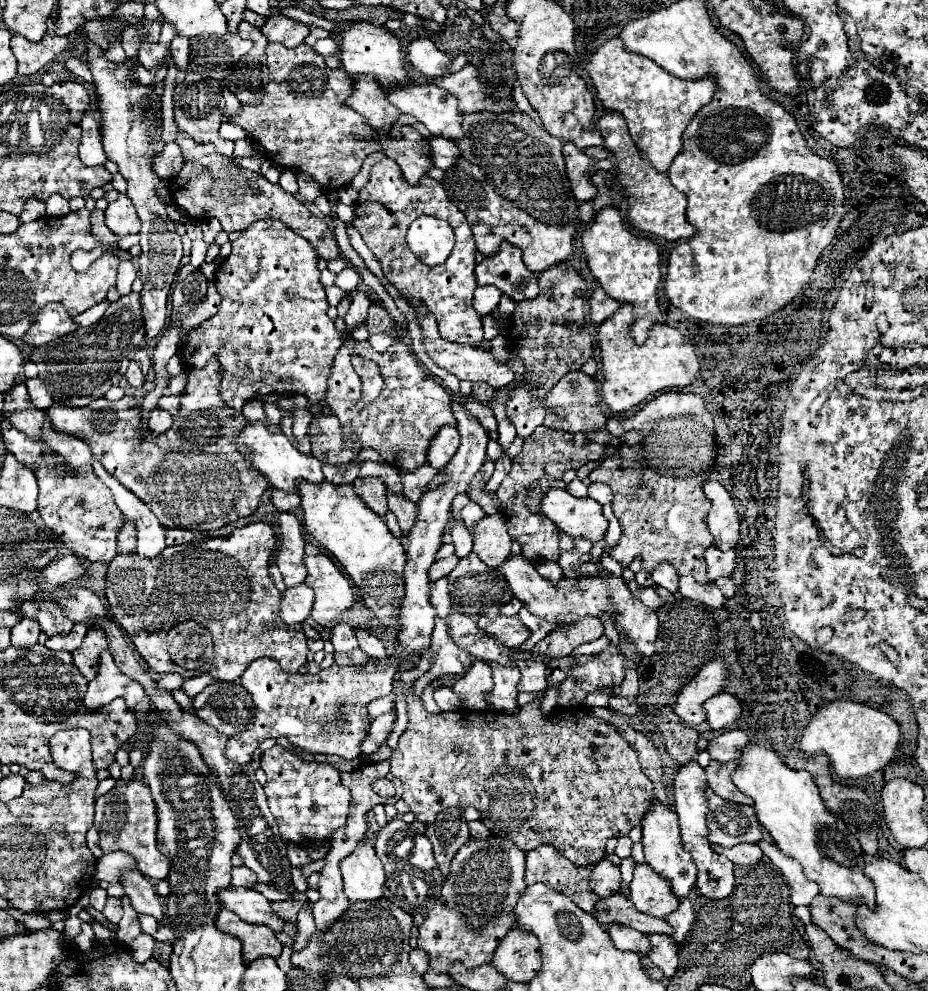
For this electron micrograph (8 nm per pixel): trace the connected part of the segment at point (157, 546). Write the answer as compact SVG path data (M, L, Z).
M97 458L91 460L95 476L113 492L113 498L119 506L119 510L125 514L127 520L131 520L137 528L137 554L143 558L155 558L165 548L165 528L155 520L155 514L115 476L111 476Z

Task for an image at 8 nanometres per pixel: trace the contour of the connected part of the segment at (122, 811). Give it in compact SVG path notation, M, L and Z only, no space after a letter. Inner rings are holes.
M123 780L119 782L113 792L99 796L95 804L95 826L99 830L99 846L105 854L123 850L129 852L135 862L137 870L143 876L153 880L163 880L169 874L169 860L157 850L155 834L157 834L157 816L155 816L155 802L151 800L149 788L141 780Z

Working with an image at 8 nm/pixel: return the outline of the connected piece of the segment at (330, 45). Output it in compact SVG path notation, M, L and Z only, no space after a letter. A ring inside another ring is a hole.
M325 38L325 40L317 40L313 50L321 56L339 56L339 46L333 38Z

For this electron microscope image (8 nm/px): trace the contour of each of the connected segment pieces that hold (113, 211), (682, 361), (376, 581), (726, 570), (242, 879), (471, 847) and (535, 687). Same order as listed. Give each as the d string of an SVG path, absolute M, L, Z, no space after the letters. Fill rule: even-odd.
M119 194L119 198L109 204L109 208L105 210L105 224L119 238L139 232L141 222L127 194Z
M623 304L613 316L609 316L599 326L597 332L597 344L601 350L601 370L603 370L601 396L611 410L631 410L633 406L669 388L689 386L695 380L695 372L699 372L697 354L691 344L683 342L679 330L667 324L653 324L647 342L643 346L637 346L629 334L631 320L633 320L633 308L629 308L629 304Z
M297 482L301 508L303 508L303 524L305 530L331 554L335 556L345 572L351 576L353 584L359 588L367 608L377 618L383 618L385 610L391 610L395 618L399 614L403 602L403 566L405 566L405 548L399 538L395 538L381 516L377 516L365 502L357 496L351 484L333 486L329 482Z
M715 546L707 548L703 554L703 558L707 562L707 580L715 582L721 576L731 576L733 566L735 566L735 556L737 556L737 550L721 552Z
M244 866L233 867L233 886L245 886L245 888L253 888L257 884L257 878L253 876L251 870L246 870Z
M469 838L467 844L459 848L455 860L451 862L451 874L443 884L441 898L437 900L435 908L425 916L425 922L419 928L419 948L423 948L429 954L429 966L439 972L445 972L453 962L461 962L467 968L491 962L497 944L507 936L507 932L515 924L513 908L525 886L527 884L525 884L523 850L519 850L511 840L503 838L485 838L485 840Z
M519 660L519 670L521 670L521 680L517 692L539 692L547 688L547 680L545 680L547 666L543 662Z

